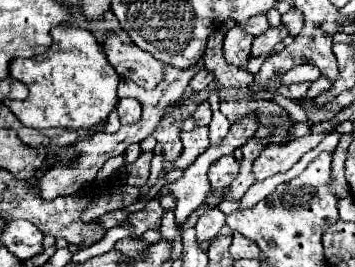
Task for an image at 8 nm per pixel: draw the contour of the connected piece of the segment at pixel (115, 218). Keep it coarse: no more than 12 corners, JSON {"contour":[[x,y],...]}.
{"contour":[[125,209],[114,210],[97,218],[109,230],[129,216]]}

